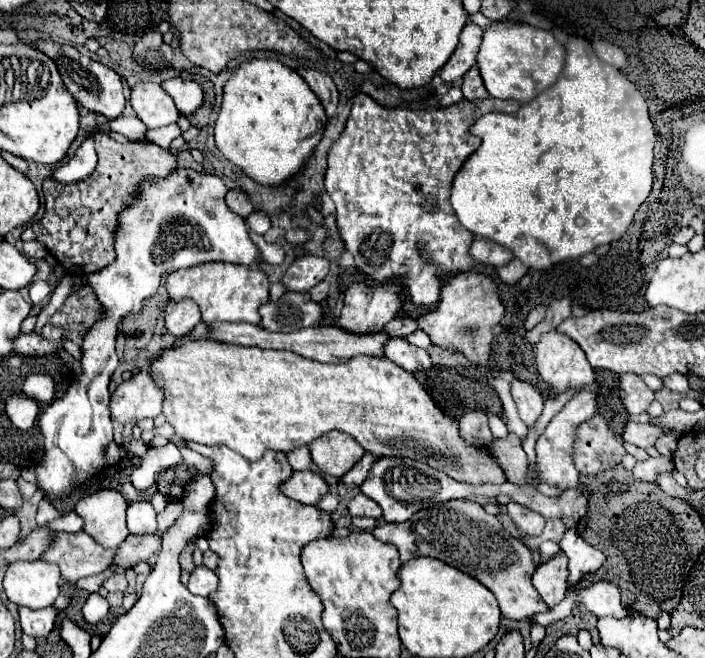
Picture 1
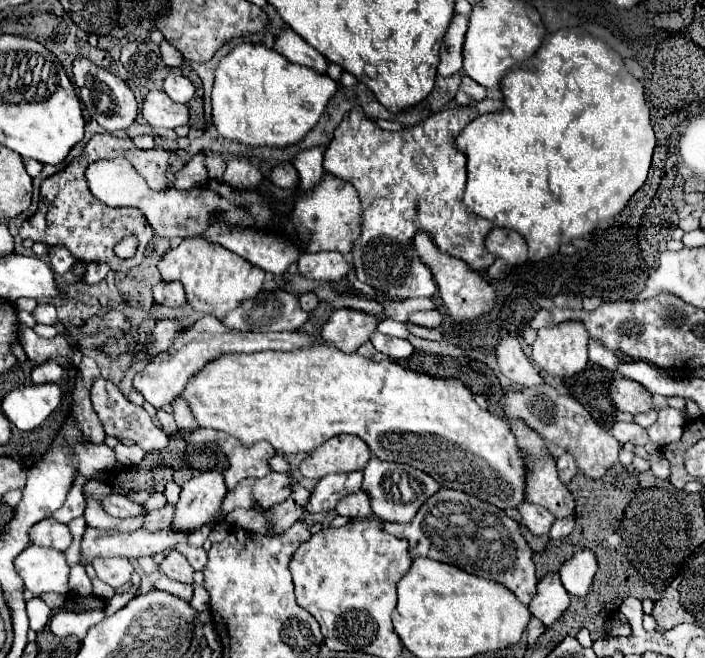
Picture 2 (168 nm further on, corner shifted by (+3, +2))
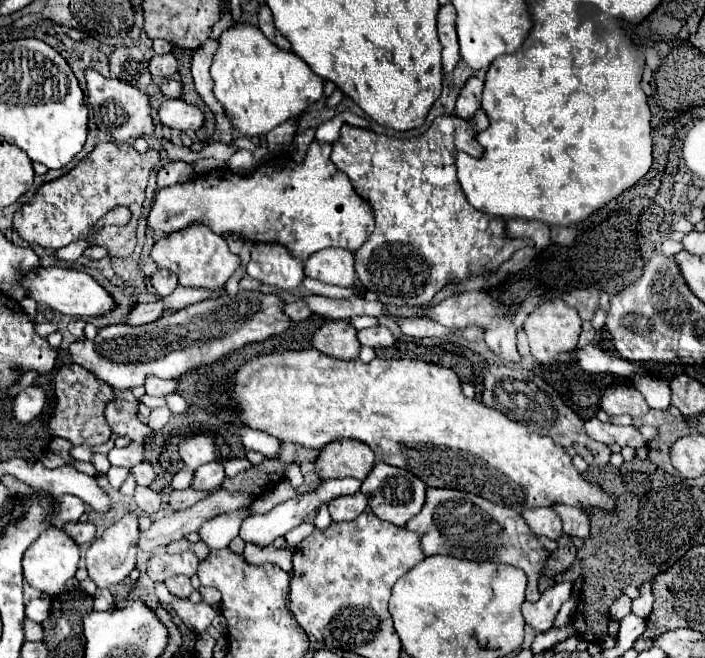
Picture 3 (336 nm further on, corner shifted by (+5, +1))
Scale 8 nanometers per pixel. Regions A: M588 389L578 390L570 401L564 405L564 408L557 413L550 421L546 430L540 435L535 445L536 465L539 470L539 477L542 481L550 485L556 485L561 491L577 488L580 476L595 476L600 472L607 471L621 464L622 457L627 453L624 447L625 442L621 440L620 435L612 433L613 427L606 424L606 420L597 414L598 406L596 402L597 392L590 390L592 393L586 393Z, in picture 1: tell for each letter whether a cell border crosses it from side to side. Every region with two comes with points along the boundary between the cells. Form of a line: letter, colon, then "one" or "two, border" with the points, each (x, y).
A: two, border (597, 414), (586, 419), (575, 429), (572, 460), (574, 467), (581, 474)

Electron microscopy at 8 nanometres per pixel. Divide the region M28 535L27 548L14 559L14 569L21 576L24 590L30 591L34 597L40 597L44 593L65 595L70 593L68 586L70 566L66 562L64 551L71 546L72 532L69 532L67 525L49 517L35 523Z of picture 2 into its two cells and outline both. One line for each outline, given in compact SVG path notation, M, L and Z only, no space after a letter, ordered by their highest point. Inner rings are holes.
M52 517L35 523L28 533L29 544L47 547L64 552L72 543L72 532L66 524L61 524Z
M28 544L14 559L14 569L21 576L24 590L30 591L34 597L44 593L70 593L70 566L64 552Z

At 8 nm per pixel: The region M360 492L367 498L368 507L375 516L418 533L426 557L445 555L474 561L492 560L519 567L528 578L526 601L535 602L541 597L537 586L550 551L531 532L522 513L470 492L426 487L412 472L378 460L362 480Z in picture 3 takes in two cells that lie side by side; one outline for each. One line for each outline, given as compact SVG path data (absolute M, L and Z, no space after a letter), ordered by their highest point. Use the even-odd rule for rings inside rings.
M377 460L373 470L365 480L362 480L360 492L367 498L368 507L375 516L386 522L392 522L395 526L404 527L408 520L422 510L425 503L426 484L408 470Z
M426 487L425 503L419 514L408 520L407 530L420 535L425 556L445 555L474 561L492 560L521 568L527 575L526 601L541 597L537 587L550 551L533 534L522 518L522 513L494 504L482 496L461 490Z

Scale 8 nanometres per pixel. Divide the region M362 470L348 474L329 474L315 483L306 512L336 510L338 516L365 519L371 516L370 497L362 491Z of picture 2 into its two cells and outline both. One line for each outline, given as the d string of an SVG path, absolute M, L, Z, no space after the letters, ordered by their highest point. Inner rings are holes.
M362 470L348 474L329 474L315 483L306 507L306 512L318 513L324 510L334 510L337 502L350 493L362 490Z
M362 490L350 493L337 502L334 510L336 510L338 516L347 516L352 519L369 518L372 513L370 497Z

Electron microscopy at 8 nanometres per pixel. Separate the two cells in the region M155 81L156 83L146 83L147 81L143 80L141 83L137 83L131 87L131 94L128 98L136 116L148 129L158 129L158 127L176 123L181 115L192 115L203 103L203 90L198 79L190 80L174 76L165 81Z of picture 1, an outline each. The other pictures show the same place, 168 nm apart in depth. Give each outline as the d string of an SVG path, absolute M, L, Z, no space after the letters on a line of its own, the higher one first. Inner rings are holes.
M180 76L160 81L161 87L172 97L181 115L190 116L203 103L203 90L198 79L182 79Z
M143 80L137 83L131 87L128 98L136 116L148 129L166 127L178 122L181 117L172 97L161 87L160 81L155 81L156 83L146 83Z

